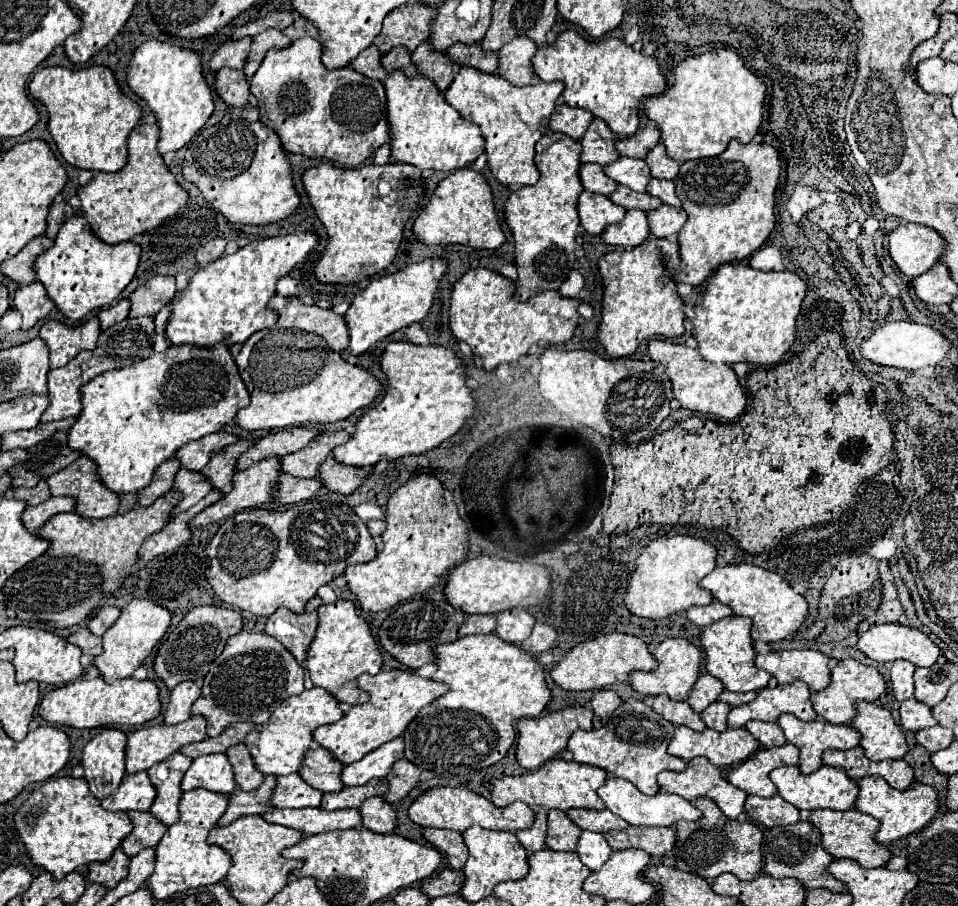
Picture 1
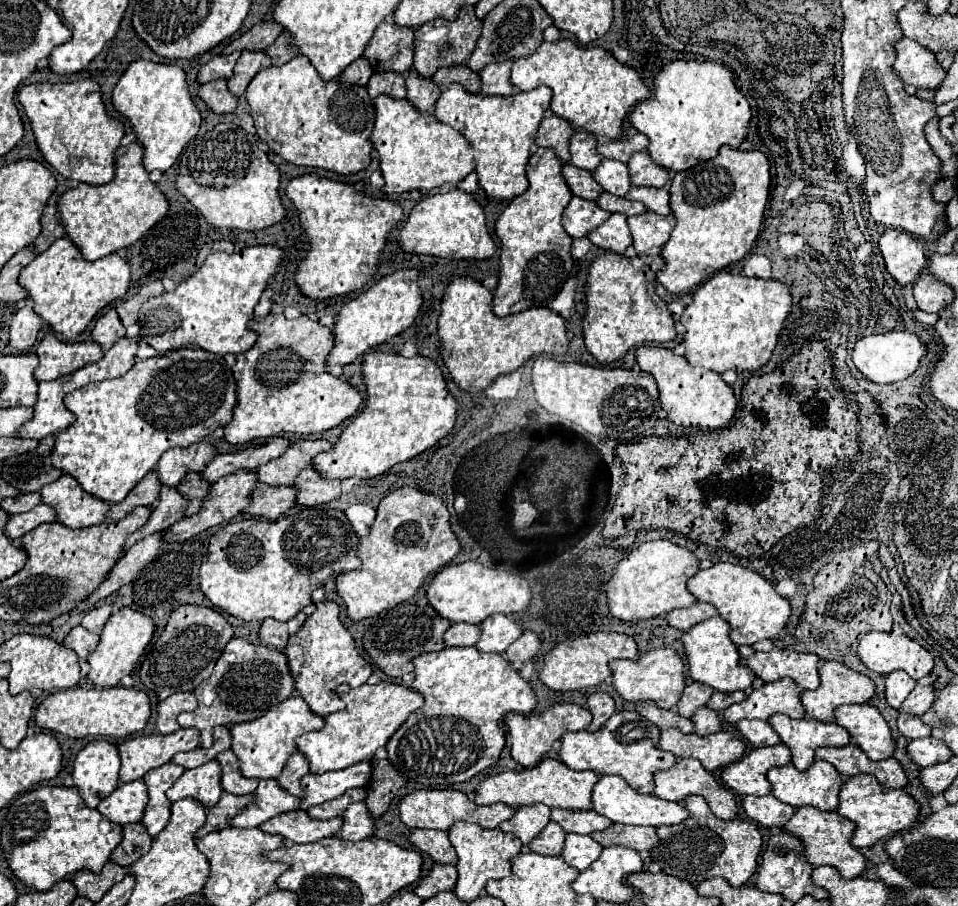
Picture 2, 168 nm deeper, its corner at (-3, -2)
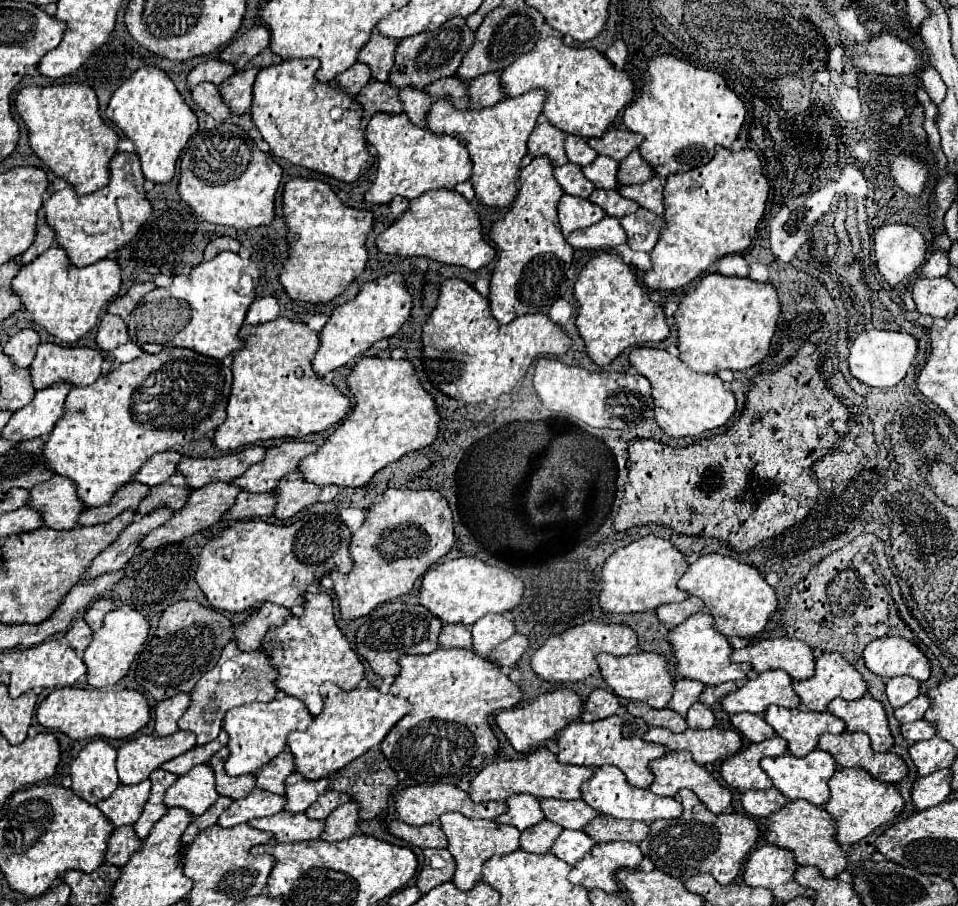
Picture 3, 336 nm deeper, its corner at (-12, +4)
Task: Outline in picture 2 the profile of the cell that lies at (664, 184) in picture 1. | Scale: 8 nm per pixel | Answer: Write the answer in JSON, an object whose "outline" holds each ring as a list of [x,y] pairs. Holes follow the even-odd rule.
{"outline":[[[635,186],[633,190],[629,190],[627,198],[643,202],[647,206],[647,210],[651,210],[655,214],[661,214],[661,216],[671,214],[671,208],[669,208],[669,190],[665,186],[663,188],[645,188],[645,186],[639,188],[639,186]]]}

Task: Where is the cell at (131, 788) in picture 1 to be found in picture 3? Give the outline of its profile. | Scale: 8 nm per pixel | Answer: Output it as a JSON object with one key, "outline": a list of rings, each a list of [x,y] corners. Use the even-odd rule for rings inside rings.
{"outline":[[[144,780],[134,786],[118,786],[110,798],[98,802],[98,810],[108,818],[108,822],[118,828],[126,824],[134,824],[142,812],[142,804],[146,804],[146,796],[150,792],[150,782]]]}

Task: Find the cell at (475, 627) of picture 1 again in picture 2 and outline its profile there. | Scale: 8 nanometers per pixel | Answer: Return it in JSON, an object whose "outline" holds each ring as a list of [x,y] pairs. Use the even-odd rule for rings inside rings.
{"outline":[[[457,622],[457,624],[451,624],[451,628],[445,632],[445,644],[447,646],[475,646],[479,636],[481,636],[479,626]]]}

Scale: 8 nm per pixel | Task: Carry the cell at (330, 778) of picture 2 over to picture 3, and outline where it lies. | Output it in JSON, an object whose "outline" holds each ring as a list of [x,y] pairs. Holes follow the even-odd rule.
{"outline":[[[292,772],[284,782],[286,782],[284,810],[296,814],[296,812],[304,812],[316,800],[316,796],[320,796],[322,792],[328,790],[330,778],[306,782],[306,780],[302,780],[302,776],[298,776],[298,772]]]}

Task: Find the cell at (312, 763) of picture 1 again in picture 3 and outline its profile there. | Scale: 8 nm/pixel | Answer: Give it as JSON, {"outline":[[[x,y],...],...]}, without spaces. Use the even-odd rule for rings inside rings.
{"outline":[[[288,750],[280,752],[276,758],[272,758],[264,768],[254,772],[256,788],[262,788],[272,794],[282,794],[282,784],[288,774],[294,772],[294,758]]]}

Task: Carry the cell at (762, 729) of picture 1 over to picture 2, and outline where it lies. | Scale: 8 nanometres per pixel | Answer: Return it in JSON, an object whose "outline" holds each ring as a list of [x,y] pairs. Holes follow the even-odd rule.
{"outline":[[[741,720],[737,724],[737,730],[743,734],[745,740],[749,740],[753,746],[773,746],[779,744],[779,736],[775,730],[771,730],[769,722],[763,720]]]}

